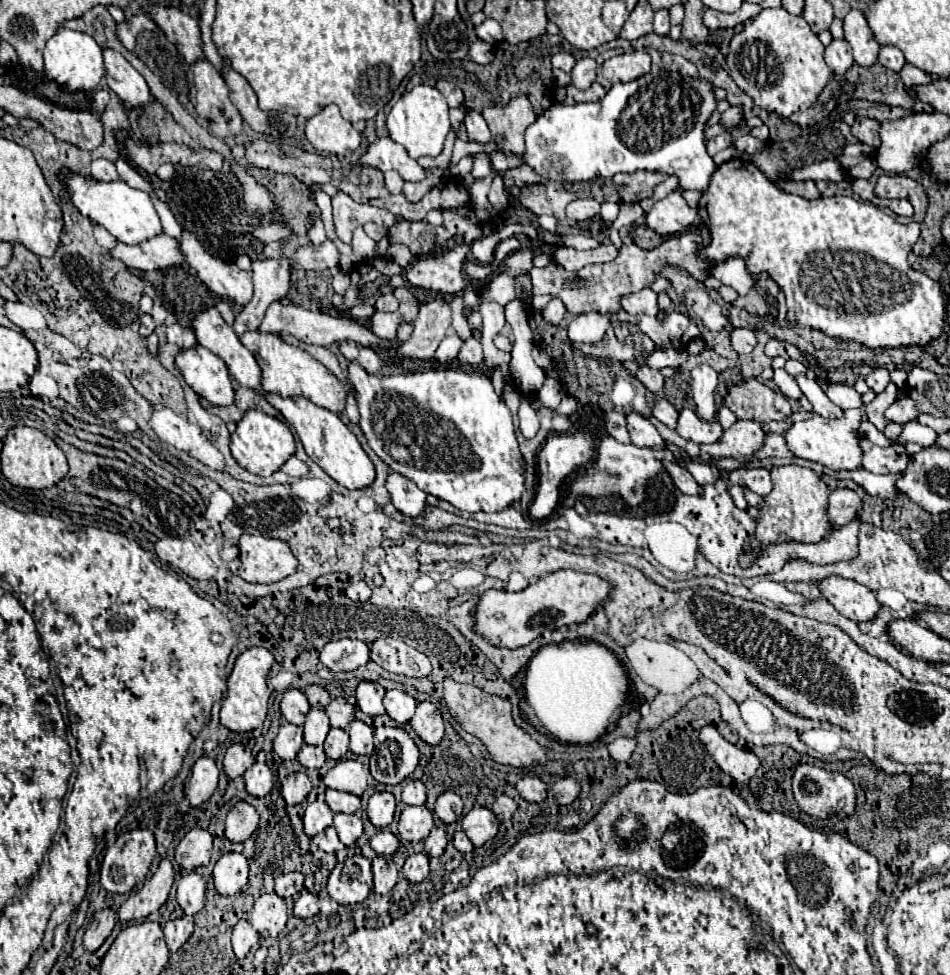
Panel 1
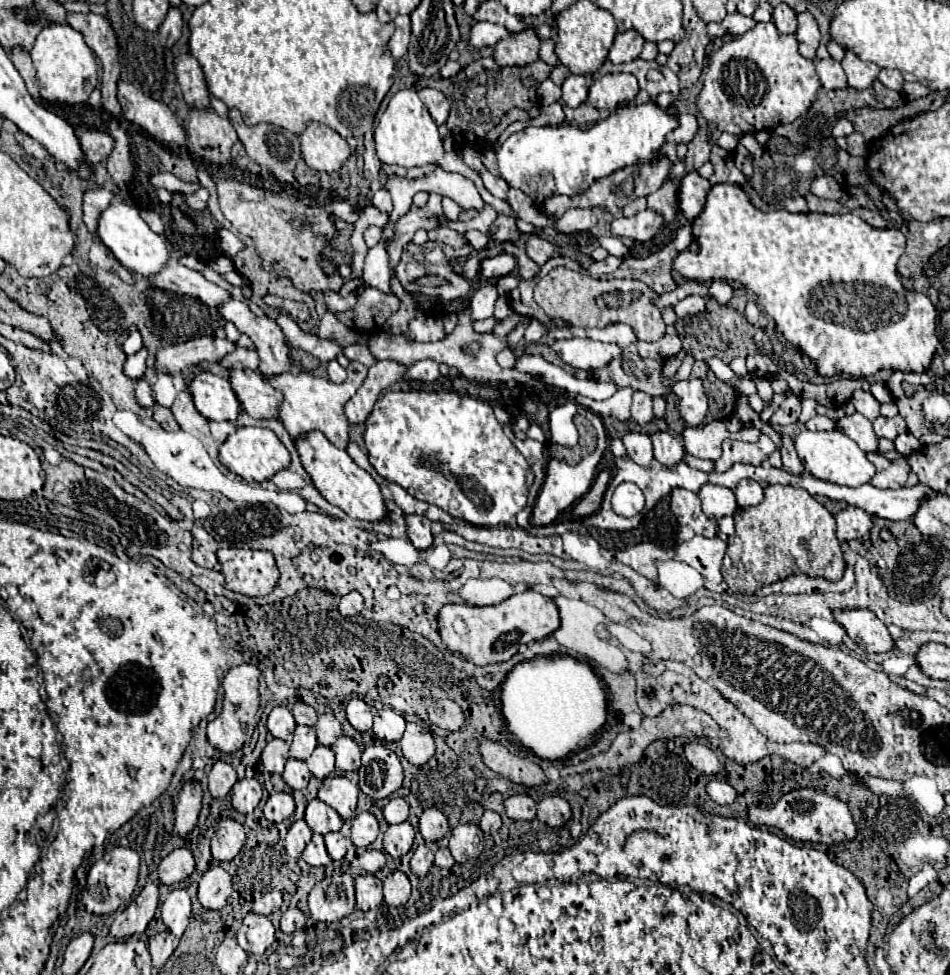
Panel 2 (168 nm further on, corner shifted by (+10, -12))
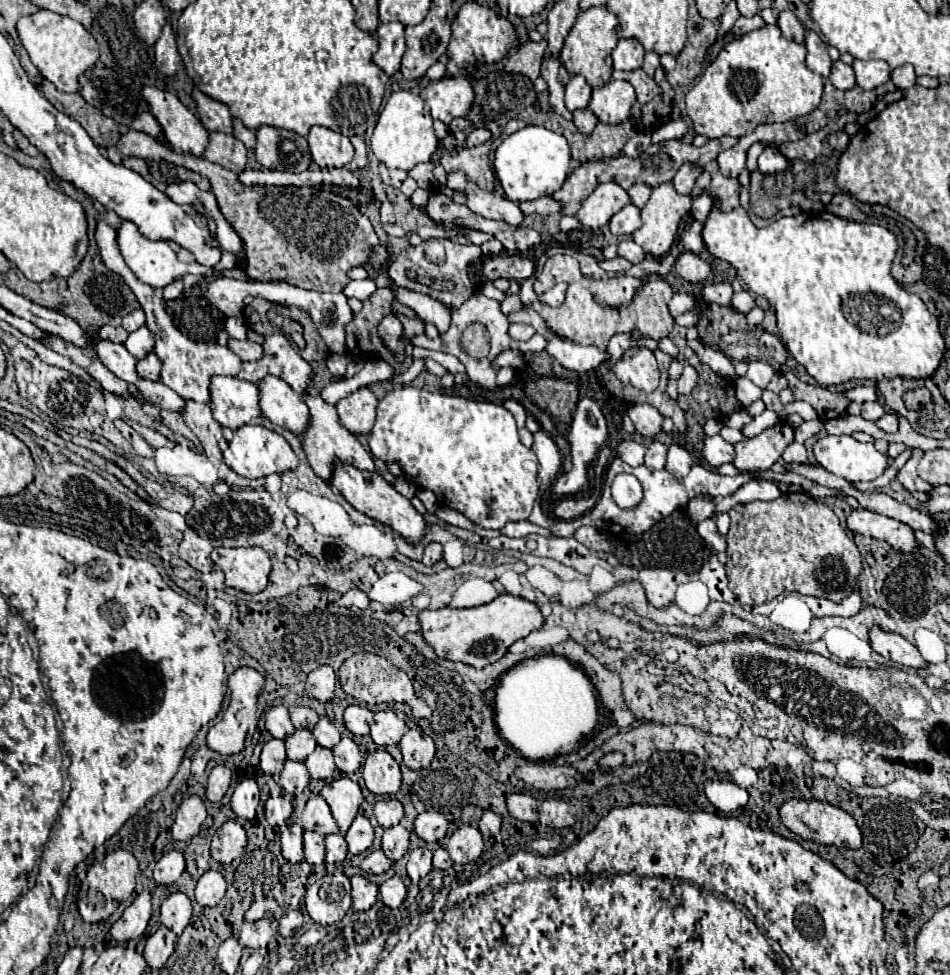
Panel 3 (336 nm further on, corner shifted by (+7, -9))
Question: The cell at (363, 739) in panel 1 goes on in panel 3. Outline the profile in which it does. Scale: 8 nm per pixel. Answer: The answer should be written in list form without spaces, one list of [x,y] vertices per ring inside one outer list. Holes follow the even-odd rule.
[[[343,736],[341,742],[333,748],[333,756],[335,756],[335,764],[341,772],[345,774],[353,774],[359,770],[361,766],[361,752],[359,752],[359,746],[349,738],[349,736]]]

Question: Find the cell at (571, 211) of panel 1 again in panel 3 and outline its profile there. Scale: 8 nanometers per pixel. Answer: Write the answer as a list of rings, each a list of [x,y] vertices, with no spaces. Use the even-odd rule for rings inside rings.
[[[607,182],[597,186],[597,190],[589,198],[585,198],[575,216],[581,222],[581,226],[595,230],[609,222],[611,216],[617,214],[625,204],[629,204],[627,192],[615,182]]]

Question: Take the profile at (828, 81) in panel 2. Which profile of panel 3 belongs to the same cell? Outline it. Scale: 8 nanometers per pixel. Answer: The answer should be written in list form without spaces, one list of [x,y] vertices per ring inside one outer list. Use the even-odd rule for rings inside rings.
[[[841,60],[833,62],[831,66],[831,74],[829,74],[829,82],[837,88],[837,90],[851,90],[855,86],[855,74],[853,68],[843,64]]]

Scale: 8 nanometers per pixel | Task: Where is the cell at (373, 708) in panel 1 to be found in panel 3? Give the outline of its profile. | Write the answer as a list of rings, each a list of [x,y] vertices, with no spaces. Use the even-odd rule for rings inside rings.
[[[347,706],[345,710],[345,728],[353,732],[355,736],[367,736],[369,734],[369,722],[373,718],[373,712],[363,706]]]

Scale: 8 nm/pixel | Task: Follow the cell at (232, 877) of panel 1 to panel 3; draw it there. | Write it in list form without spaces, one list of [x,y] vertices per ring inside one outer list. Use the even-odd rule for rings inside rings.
[[[207,870],[195,886],[195,900],[201,906],[217,906],[223,900],[225,890],[227,890],[227,882],[223,874],[217,870]]]

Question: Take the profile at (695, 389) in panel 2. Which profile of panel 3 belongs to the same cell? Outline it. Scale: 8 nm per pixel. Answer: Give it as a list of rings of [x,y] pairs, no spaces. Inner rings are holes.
[[[685,366],[683,368],[683,374],[681,374],[681,378],[679,378],[679,392],[683,392],[683,394],[687,394],[687,392],[693,392],[693,388],[697,386],[697,372],[695,372],[695,368],[693,366]]]

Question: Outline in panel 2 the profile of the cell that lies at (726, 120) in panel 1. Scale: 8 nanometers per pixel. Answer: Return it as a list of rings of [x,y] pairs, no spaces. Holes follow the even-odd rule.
[[[698,129],[696,137],[688,143],[688,153],[686,153],[686,169],[684,173],[698,171],[708,159],[710,159],[710,139],[708,139],[708,129]]]

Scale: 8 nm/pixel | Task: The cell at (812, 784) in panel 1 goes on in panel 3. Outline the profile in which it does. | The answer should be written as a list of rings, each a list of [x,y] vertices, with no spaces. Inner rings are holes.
[[[793,798],[787,800],[779,808],[781,822],[797,836],[803,840],[813,840],[819,844],[833,844],[833,846],[845,846],[845,848],[861,848],[861,830],[857,828],[857,822],[851,814],[847,814],[843,808],[833,806],[829,802],[819,802],[819,800],[803,800],[803,798]]]

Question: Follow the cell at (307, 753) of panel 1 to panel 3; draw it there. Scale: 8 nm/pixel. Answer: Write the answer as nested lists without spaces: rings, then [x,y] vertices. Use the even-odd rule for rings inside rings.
[[[287,760],[285,762],[285,768],[281,772],[281,778],[279,778],[279,784],[283,786],[285,792],[289,794],[297,794],[297,792],[303,792],[309,784],[311,776],[309,776],[309,770],[303,762],[293,762],[293,760]]]

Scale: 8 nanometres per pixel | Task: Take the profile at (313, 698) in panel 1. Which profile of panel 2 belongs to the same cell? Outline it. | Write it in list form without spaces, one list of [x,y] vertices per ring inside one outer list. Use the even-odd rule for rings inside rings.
[[[296,703],[294,707],[292,707],[292,715],[294,715],[294,719],[296,719],[296,723],[298,725],[314,725],[316,723],[316,711],[310,707],[310,705],[306,705],[306,703]]]

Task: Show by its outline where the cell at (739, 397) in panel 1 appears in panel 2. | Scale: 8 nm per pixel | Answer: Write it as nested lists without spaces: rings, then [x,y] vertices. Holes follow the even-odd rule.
[[[782,437],[782,449],[780,449],[780,453],[782,453],[782,469],[786,469],[792,475],[806,473],[806,469],[802,465],[802,461],[800,461],[800,457],[798,457],[798,453],[796,453],[794,443],[792,443],[790,437]]]

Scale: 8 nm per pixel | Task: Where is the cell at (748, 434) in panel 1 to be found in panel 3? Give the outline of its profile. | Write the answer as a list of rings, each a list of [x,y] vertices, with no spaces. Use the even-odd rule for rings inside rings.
[[[779,422],[755,438],[735,444],[733,466],[737,470],[769,470],[791,442],[793,428],[785,422]]]

